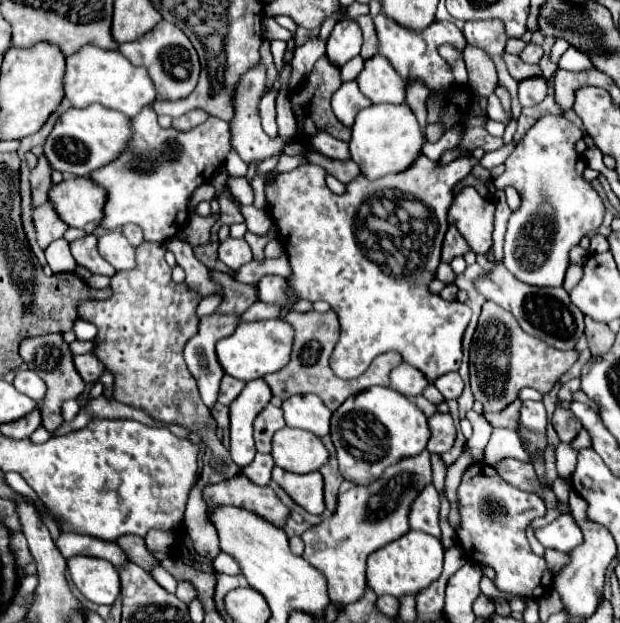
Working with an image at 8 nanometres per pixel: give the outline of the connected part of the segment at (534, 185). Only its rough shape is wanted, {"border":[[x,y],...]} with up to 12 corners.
{"border":[[539,119],[495,187],[521,207],[505,267],[561,287],[569,249],[603,221],[575,153],[581,129]]}

